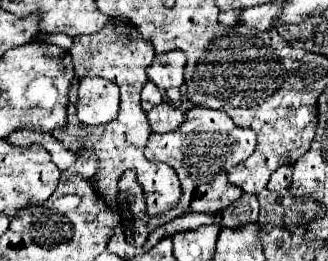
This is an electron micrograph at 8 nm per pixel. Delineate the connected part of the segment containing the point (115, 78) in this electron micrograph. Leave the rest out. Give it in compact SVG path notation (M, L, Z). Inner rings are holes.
M110 18L108 26L96 34L80 36L74 40L74 46L70 48L70 56L74 62L74 80L70 88L70 106L68 106L68 128L54 130L54 138L60 140L66 150L82 156L82 158L98 158L100 168L94 176L94 190L104 198L108 206L116 206L118 198L118 178L124 170L144 166L144 148L148 142L148 136L152 134L146 112L140 106L140 90L146 84L146 66L154 58L152 44L144 42L138 28L132 24L122 24ZM84 76L104 76L112 80L120 88L120 112L116 120L102 126L84 126L76 118L76 90L78 82Z

